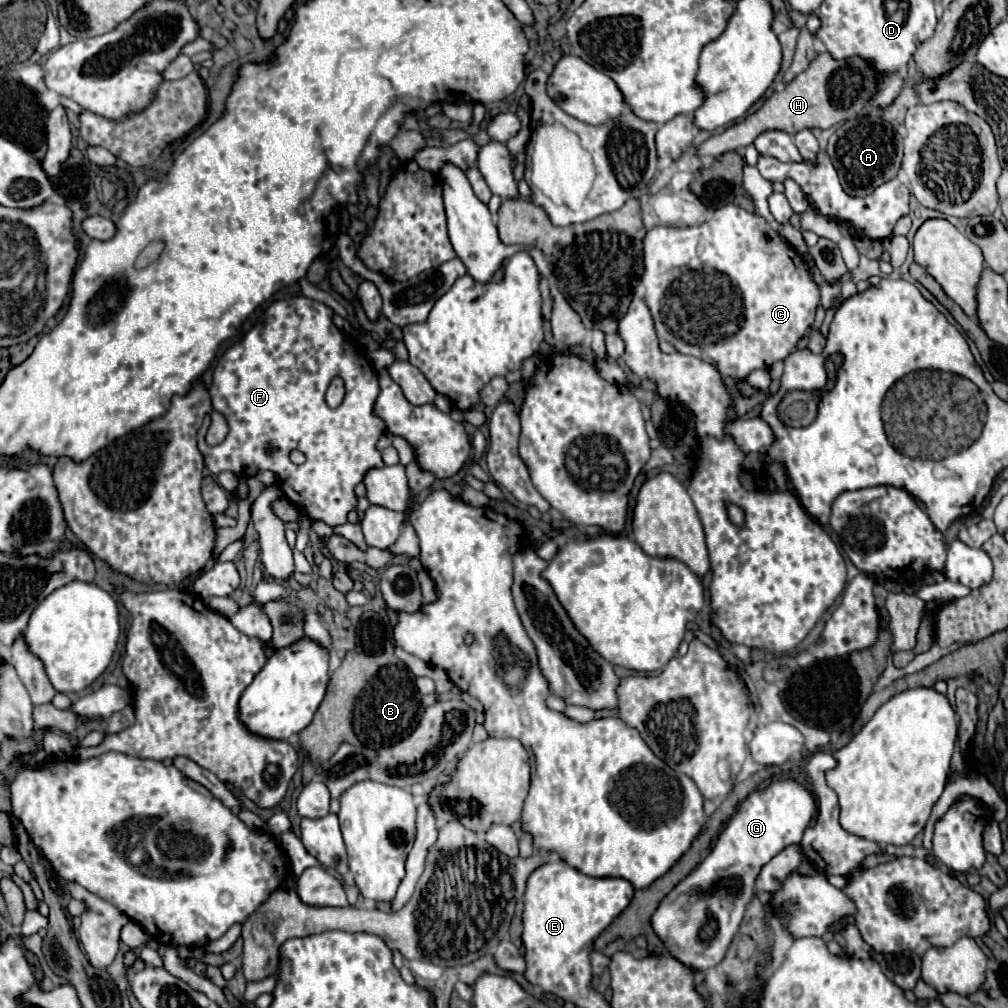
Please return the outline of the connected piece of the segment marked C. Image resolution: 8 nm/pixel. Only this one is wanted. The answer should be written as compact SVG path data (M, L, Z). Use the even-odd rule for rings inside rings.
M726 204L722 208L718 208L714 212L714 218L698 224L698 226L686 226L686 228L676 228L676 226L656 226L652 230L646 232L644 236L644 278L642 284L646 288L646 304L652 312L654 318L654 326L658 332L660 340L670 342L680 354L688 354L688 356L696 356L712 366L716 366L716 370L720 372L722 378L732 378L732 380L746 380L750 376L750 372L754 370L768 370L774 362L786 360L794 348L796 342L810 330L814 316L816 316L816 308L820 304L820 290L818 286L812 282L812 276L808 272L808 264L802 258L802 254L798 254L790 244L786 244L780 234L760 216L760 214L752 214L746 212L734 204Z

